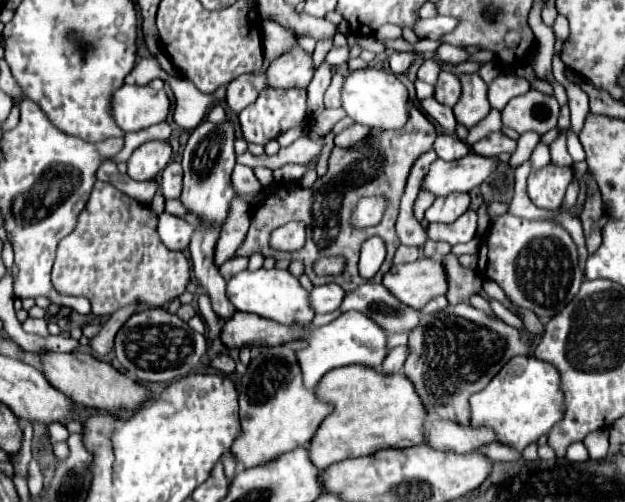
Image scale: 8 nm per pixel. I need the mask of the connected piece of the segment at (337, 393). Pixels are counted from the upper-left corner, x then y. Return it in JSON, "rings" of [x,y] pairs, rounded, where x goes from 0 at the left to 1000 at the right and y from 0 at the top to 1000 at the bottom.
{"rings":[[[566,725],[566,729],[547,729],[528,737],[509,769],[509,793],[534,805],[531,825],[518,833],[512,845],[509,861],[499,873],[496,884],[496,916],[518,936],[528,924],[547,920],[554,912],[573,912],[573,908],[589,908],[614,892],[653,892],[653,888],[669,888],[678,884],[678,845],[682,845],[682,809],[675,805],[675,793],[669,781],[662,781],[662,765],[656,765],[656,753],[650,745],[634,741],[634,745],[618,745],[611,737]]]}

